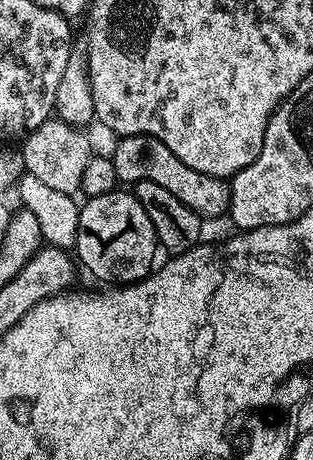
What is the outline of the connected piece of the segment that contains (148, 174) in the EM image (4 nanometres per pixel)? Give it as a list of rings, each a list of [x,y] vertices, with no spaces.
[[[151,135],[122,136],[110,158],[113,161],[113,169],[117,169],[120,184],[134,185],[141,181],[154,181],[156,185],[161,185],[161,189],[169,189],[169,193],[173,193],[177,201],[189,205],[193,213],[207,221],[217,218],[218,215],[228,214],[231,205],[228,180],[218,179],[209,173],[197,173],[197,169],[189,169],[189,165],[178,159],[173,149],[169,149],[169,145]]]

